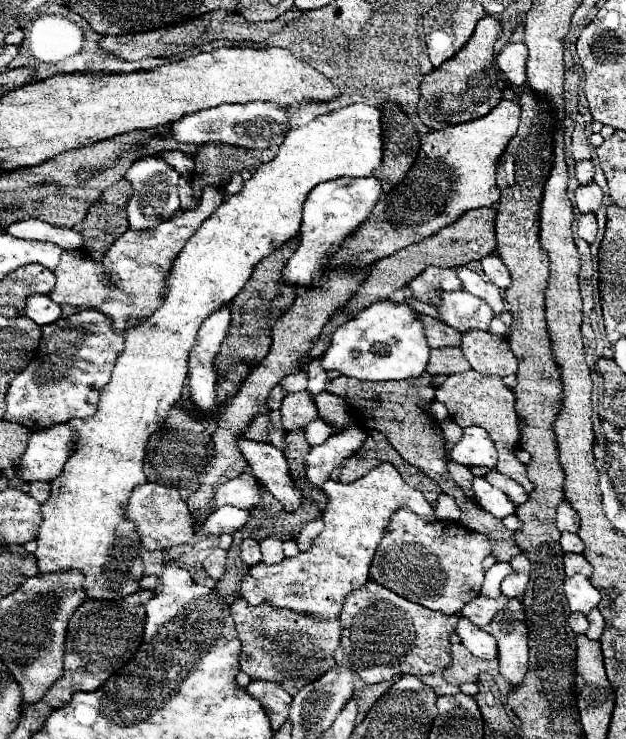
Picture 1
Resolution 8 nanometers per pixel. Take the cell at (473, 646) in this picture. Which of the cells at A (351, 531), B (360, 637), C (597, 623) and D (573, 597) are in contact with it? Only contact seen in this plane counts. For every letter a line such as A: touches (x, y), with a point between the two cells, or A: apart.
A: apart
B: touches (457, 623)
C: apart
D: apart

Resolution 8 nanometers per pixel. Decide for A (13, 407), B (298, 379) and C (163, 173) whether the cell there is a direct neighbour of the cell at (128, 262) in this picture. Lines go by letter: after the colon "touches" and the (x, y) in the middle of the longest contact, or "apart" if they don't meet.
A: touches (106, 317)
B: apart
C: touches (154, 226)

